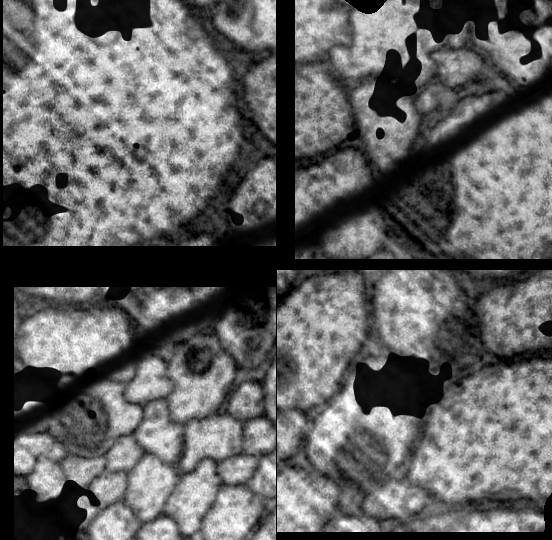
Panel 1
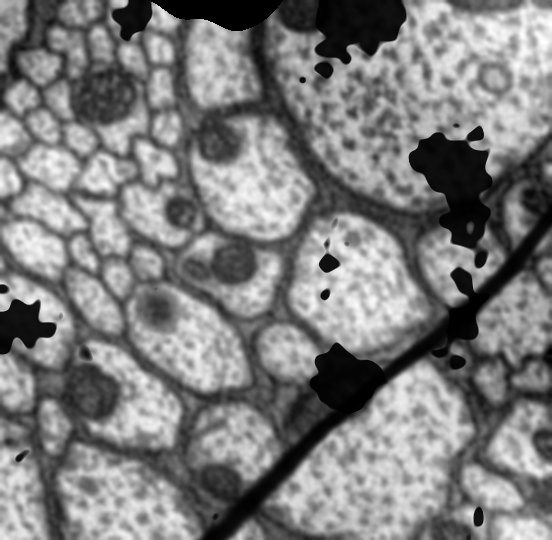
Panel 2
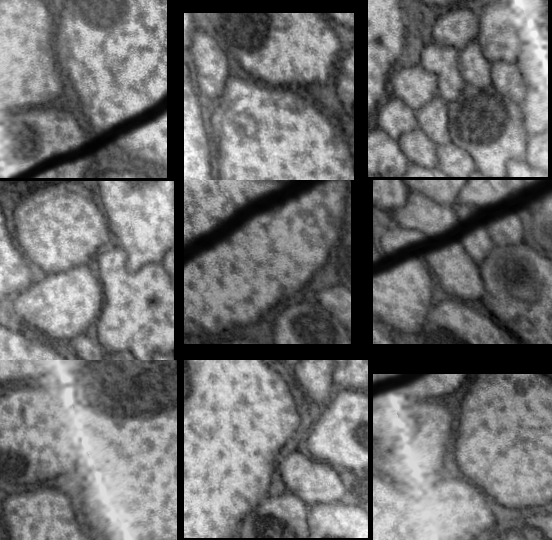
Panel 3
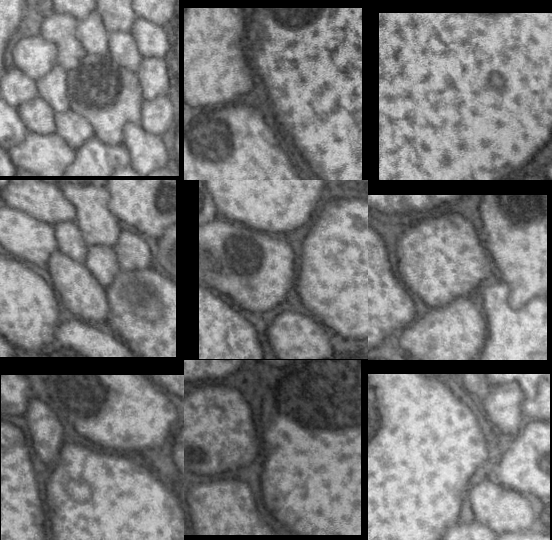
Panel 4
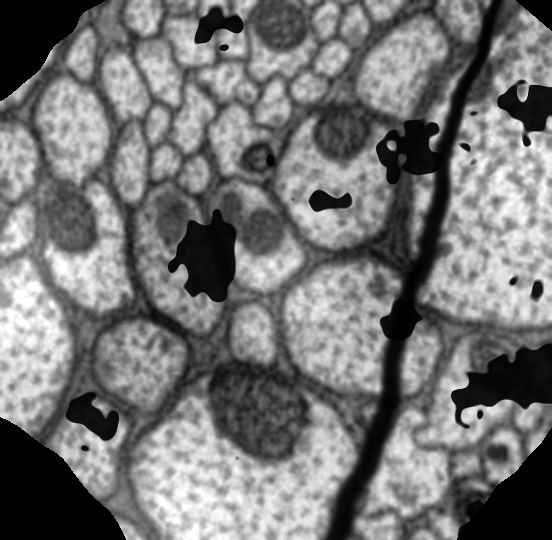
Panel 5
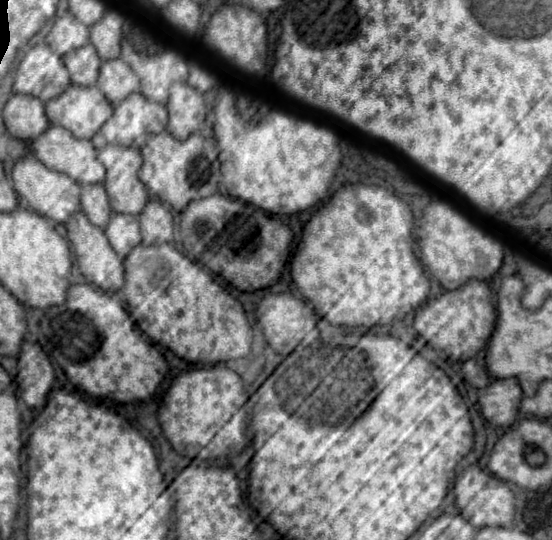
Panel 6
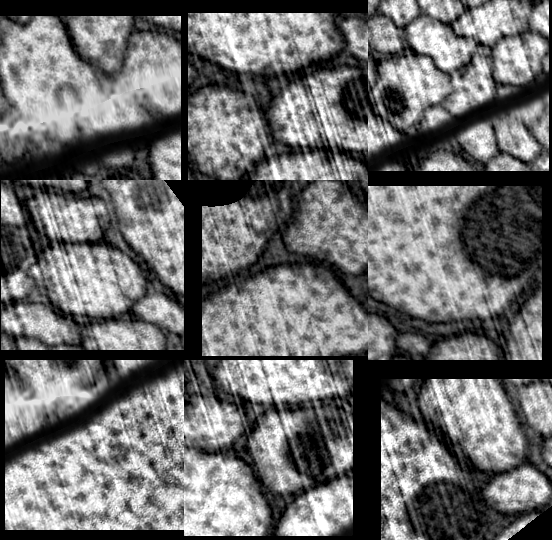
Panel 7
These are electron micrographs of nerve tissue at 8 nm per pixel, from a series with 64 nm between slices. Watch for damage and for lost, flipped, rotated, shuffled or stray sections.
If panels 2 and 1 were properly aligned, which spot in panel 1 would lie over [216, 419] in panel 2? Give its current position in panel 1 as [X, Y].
[391, 321]

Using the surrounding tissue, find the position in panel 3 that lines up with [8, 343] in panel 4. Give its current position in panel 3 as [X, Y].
[385, 323]

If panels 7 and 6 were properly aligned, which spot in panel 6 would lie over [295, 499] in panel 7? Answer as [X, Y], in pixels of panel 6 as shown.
[280, 213]

